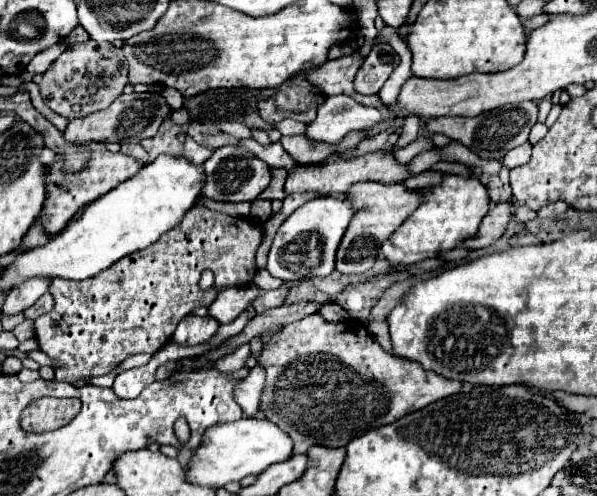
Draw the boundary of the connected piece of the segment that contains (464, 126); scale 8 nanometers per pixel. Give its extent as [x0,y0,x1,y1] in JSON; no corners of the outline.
[422,101,536,159]

